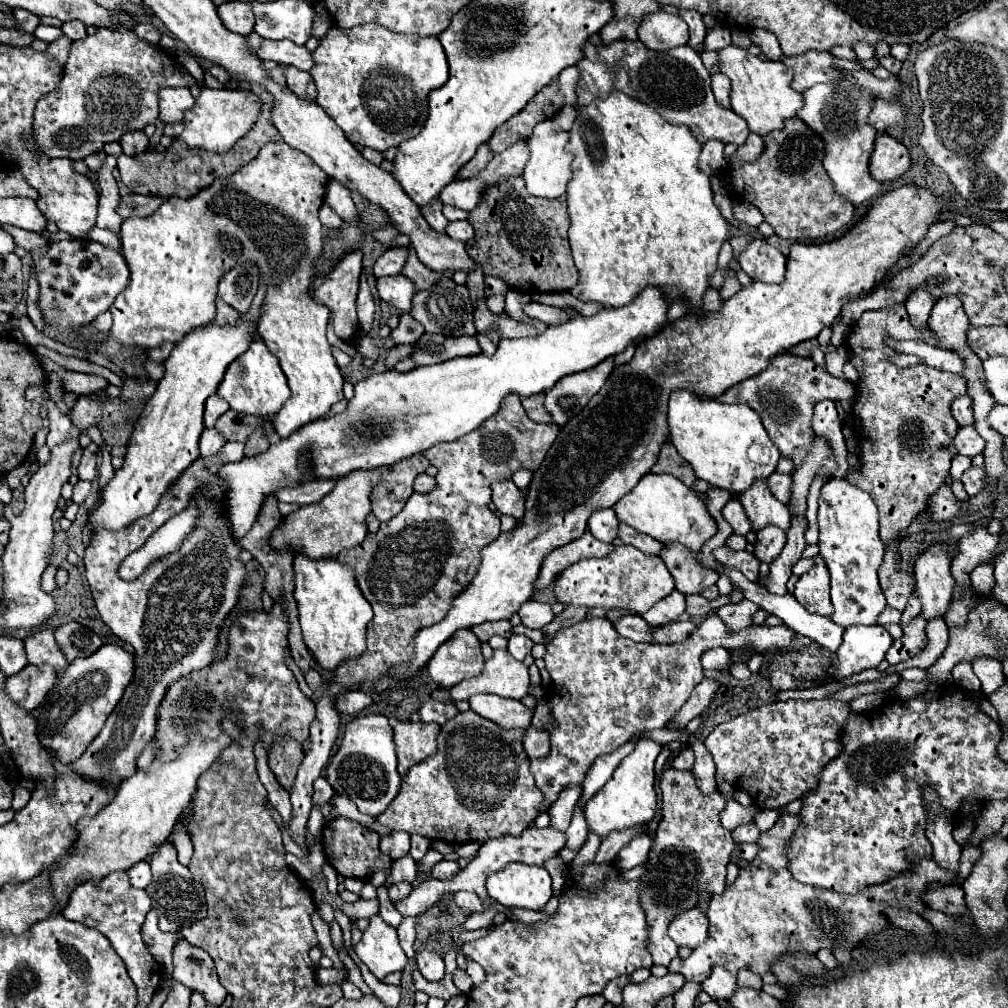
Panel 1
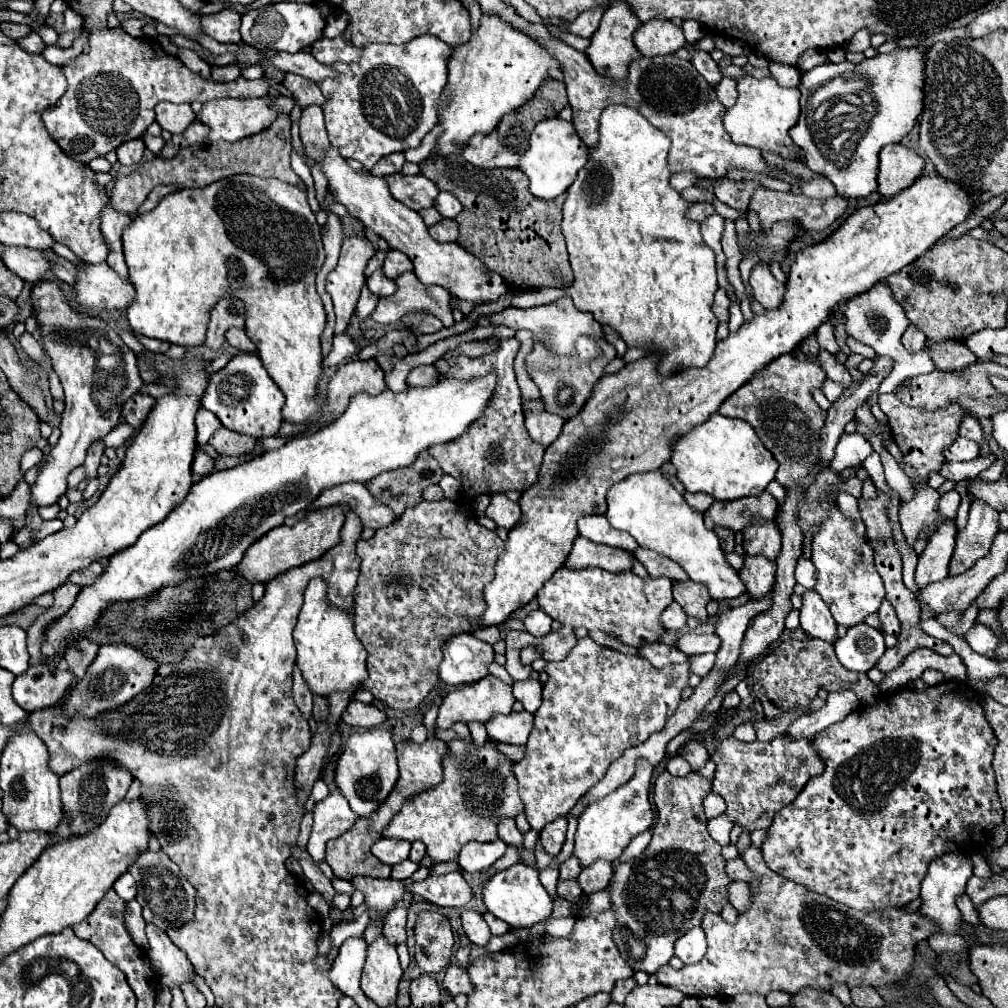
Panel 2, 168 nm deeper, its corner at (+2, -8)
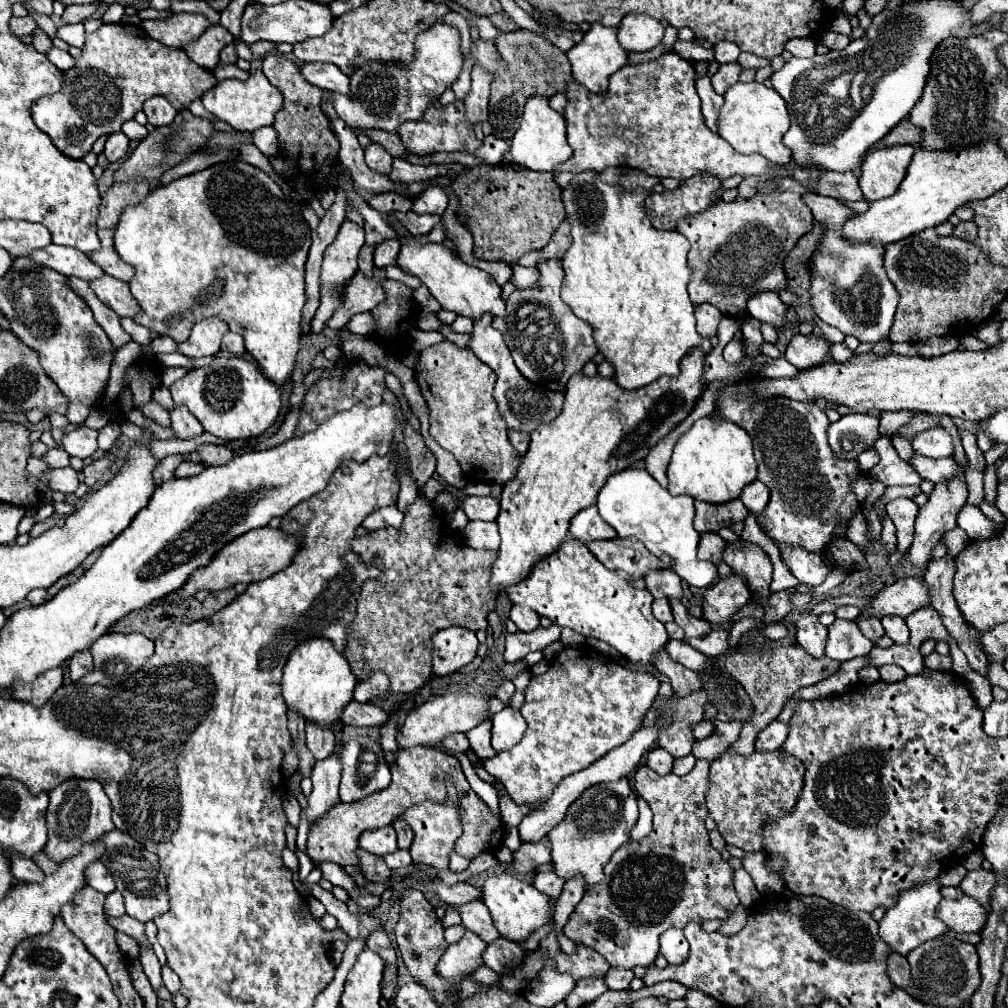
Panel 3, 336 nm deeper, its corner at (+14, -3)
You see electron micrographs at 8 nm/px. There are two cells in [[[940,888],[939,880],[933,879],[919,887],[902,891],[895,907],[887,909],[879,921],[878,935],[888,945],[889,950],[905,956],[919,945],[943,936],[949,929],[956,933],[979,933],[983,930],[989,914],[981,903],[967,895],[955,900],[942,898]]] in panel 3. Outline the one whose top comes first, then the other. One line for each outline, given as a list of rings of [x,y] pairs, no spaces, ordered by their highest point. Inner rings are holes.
[[[933,879],[928,883],[902,891],[895,907],[887,909],[885,915],[879,921],[878,935],[888,945],[889,950],[899,955],[908,955],[909,951],[916,949],[931,939],[936,939],[947,933],[948,928],[935,917],[936,909],[942,901],[939,880]]]
[[[967,895],[955,900],[943,898],[935,912],[935,917],[940,919],[944,926],[956,933],[981,932],[988,916],[985,907]]]

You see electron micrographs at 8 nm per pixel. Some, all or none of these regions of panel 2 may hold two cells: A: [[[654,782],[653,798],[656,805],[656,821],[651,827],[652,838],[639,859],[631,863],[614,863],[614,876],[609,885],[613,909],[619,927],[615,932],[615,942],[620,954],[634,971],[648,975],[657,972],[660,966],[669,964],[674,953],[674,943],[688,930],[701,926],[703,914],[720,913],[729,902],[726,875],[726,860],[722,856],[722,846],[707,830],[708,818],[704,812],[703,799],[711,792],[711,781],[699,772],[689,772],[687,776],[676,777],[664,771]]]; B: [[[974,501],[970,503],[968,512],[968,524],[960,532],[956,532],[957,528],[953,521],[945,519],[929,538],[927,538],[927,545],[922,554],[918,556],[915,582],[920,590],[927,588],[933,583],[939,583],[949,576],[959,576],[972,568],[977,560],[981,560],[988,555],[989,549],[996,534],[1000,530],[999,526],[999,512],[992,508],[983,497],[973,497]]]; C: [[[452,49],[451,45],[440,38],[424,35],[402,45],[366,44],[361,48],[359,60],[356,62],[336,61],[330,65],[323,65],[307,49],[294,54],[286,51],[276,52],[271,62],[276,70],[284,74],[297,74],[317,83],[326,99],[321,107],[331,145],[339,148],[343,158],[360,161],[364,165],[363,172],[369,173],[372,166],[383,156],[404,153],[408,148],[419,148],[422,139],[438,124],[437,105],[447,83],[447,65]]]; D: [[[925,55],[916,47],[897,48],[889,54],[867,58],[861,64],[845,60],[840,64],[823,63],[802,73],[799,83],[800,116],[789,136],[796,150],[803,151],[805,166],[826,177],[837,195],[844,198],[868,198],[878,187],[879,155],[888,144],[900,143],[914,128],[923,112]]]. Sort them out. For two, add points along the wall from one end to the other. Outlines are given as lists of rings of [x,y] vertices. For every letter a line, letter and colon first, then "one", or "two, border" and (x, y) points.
A: one
B: two, border (957, 533), (948, 565), (949, 574)
C: two, border (329, 65), (334, 74), (324, 77), (317, 83)
D: one

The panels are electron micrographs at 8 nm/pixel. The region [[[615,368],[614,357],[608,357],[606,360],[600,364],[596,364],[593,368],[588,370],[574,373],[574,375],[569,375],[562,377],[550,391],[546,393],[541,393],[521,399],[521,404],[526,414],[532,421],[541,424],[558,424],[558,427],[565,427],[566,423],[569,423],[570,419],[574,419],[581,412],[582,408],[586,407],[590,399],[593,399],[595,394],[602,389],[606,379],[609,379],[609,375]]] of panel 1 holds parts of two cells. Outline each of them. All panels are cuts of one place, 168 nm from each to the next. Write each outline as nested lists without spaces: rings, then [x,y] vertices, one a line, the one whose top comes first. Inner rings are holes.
[[[608,357],[593,368],[562,377],[545,393],[544,406],[553,423],[565,427],[602,389],[615,368],[614,357]]]
[[[545,393],[521,399],[522,407],[532,421],[541,424],[552,424],[553,419],[551,419],[550,413],[546,411],[544,403]]]

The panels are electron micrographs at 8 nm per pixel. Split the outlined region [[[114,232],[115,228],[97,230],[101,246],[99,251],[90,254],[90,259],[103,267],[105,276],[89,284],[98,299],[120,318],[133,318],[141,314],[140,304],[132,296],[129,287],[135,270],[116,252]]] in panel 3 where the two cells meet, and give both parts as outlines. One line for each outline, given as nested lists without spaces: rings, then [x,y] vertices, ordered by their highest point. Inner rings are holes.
[[[115,228],[97,230],[101,246],[99,251],[90,254],[90,259],[103,267],[105,274],[129,283],[134,278],[135,270],[132,265],[125,263],[116,252],[114,232]]]
[[[105,274],[104,278],[89,282],[89,284],[98,299],[113,309],[120,318],[133,318],[141,314],[140,304],[132,296],[129,283]]]

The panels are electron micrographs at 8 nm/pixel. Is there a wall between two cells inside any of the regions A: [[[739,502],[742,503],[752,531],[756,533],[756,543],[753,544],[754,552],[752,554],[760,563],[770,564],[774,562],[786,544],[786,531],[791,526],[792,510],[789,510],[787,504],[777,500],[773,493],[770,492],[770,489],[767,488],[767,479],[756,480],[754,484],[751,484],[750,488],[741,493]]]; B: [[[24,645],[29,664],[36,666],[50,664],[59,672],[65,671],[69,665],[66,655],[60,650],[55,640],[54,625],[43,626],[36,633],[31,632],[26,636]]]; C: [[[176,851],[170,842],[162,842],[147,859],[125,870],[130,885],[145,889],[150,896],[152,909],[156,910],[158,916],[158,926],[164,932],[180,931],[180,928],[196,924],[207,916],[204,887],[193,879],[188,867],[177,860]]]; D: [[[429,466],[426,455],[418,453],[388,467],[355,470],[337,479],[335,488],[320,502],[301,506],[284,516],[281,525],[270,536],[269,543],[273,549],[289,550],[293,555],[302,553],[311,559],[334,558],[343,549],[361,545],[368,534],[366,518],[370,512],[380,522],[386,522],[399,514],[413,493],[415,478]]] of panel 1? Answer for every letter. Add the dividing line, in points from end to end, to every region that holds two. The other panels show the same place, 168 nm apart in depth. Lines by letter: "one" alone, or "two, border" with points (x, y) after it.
A: two, border (785, 531), (776, 525), (767, 525), (755, 532)
B: one
C: two, border (147, 859), (151, 879), (145, 889)
D: two, border (379, 469), (379, 477), (369, 494), (371, 511)

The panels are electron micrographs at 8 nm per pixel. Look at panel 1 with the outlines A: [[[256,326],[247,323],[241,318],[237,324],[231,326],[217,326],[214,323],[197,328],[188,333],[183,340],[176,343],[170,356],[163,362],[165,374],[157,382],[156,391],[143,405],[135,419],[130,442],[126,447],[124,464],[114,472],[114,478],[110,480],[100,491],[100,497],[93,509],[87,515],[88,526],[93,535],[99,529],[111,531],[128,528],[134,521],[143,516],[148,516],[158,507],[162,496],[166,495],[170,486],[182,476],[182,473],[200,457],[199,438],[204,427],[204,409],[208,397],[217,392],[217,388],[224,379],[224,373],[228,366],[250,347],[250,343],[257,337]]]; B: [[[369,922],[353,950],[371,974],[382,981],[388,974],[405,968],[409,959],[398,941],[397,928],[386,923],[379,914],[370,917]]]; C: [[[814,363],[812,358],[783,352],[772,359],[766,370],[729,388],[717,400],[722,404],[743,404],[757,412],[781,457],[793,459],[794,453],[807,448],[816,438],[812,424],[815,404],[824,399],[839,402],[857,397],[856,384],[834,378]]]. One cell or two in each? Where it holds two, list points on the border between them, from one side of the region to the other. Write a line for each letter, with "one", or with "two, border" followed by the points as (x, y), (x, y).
A: one
B: one
C: one

